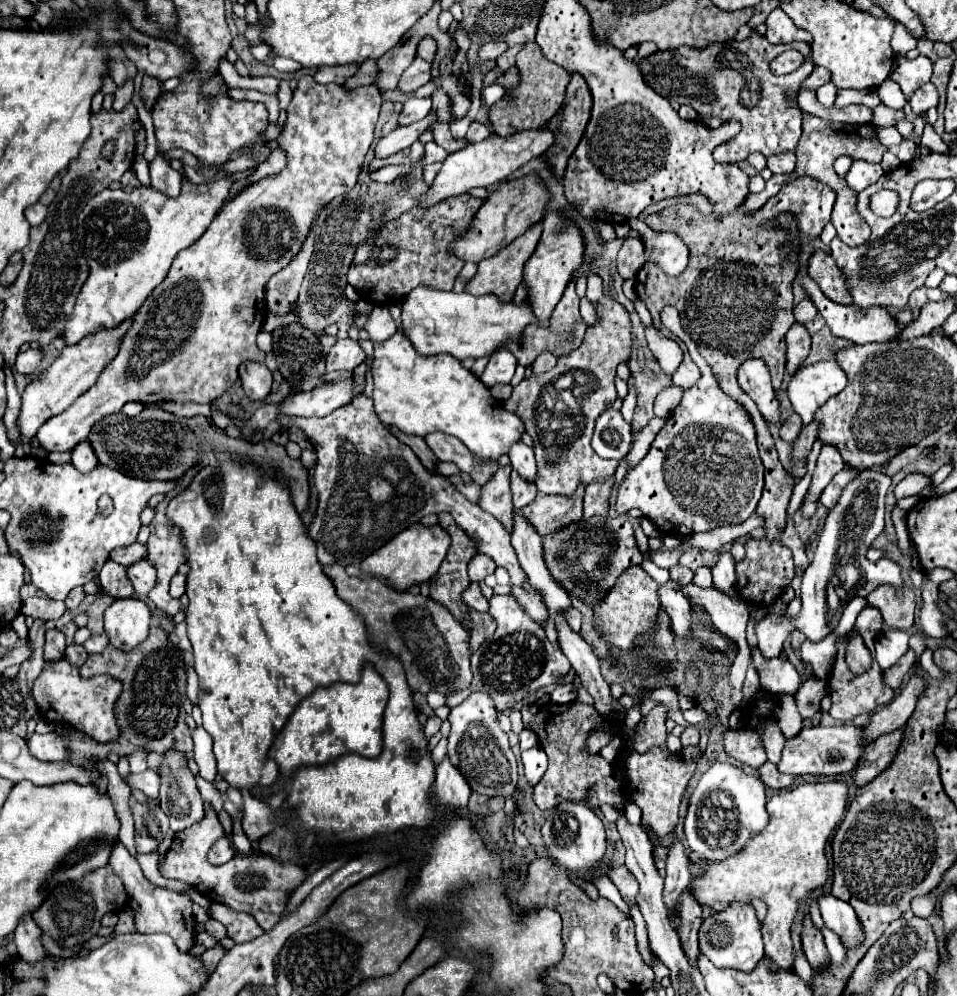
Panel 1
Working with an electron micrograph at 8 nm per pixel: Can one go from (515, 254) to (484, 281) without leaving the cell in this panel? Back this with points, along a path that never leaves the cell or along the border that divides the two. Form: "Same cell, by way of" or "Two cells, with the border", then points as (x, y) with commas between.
Same cell, by way of (490, 278)

